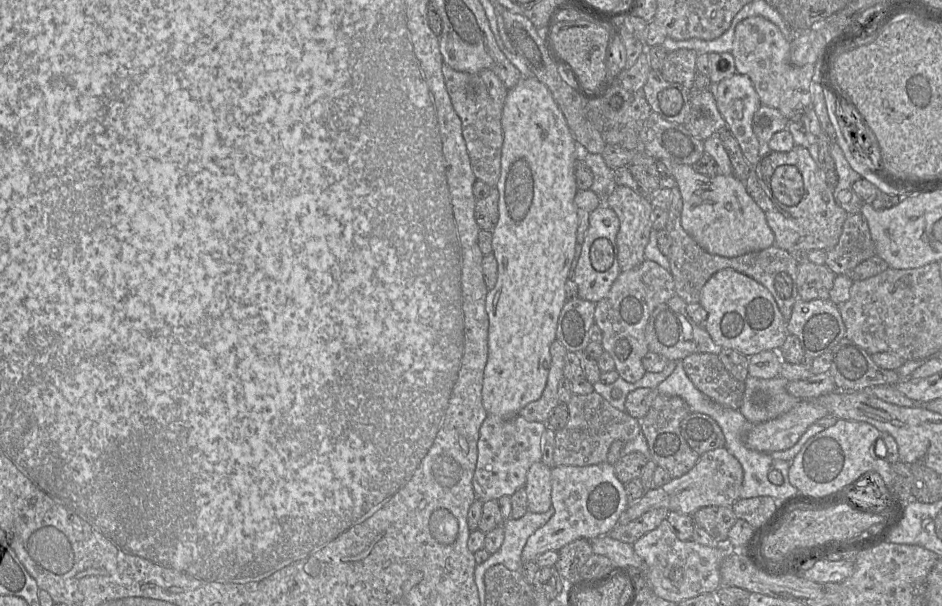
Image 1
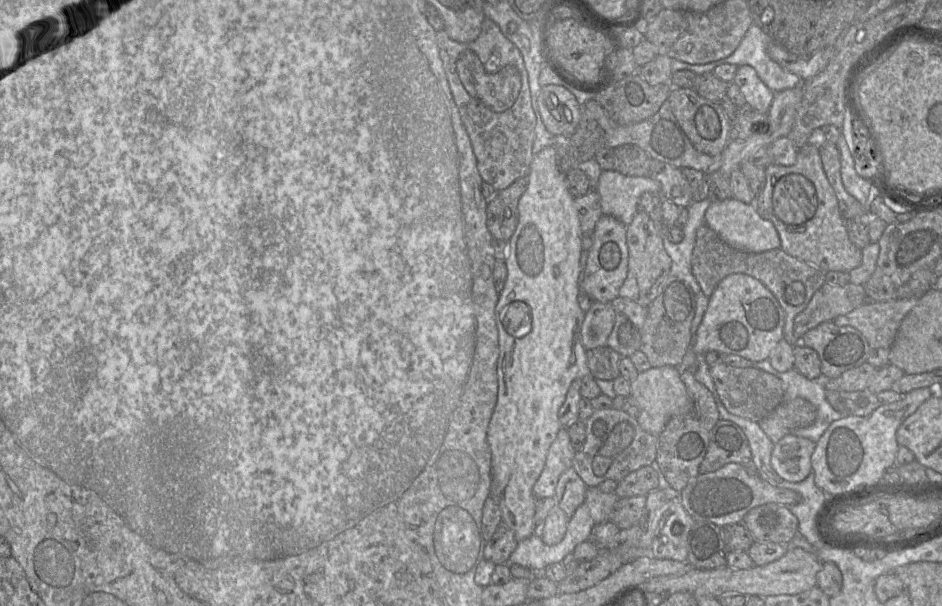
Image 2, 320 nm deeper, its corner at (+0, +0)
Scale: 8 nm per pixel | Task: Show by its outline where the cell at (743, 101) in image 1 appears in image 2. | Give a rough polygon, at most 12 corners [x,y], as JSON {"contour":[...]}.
{"contour":[[738,66],[733,82],[749,107],[768,113],[774,92],[752,66]]}

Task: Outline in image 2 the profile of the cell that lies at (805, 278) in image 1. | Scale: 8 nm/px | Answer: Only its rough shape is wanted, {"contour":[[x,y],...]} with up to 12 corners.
{"contour":[[825,283],[795,318],[801,337],[864,302],[863,285]]}

